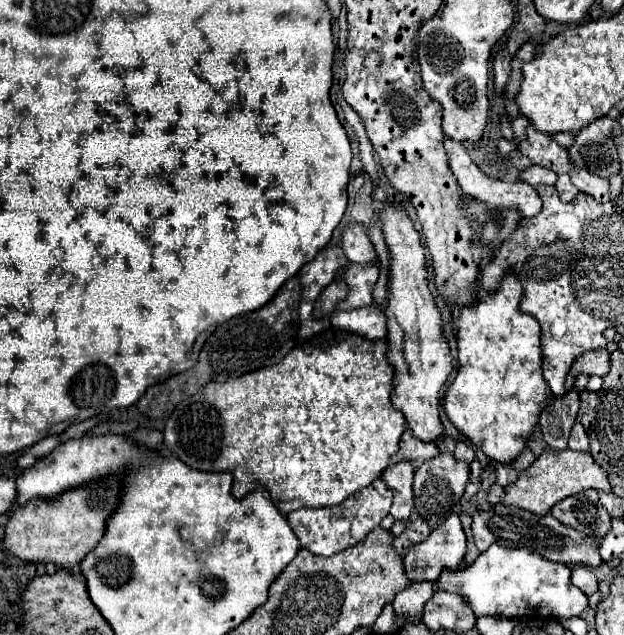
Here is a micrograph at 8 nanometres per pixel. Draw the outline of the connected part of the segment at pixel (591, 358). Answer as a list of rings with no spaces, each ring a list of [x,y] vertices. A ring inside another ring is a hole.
[[[606,348],[584,352],[584,354],[572,364],[572,370],[568,372],[568,378],[566,378],[566,392],[574,386],[574,380],[576,380],[580,374],[604,376],[606,372],[608,372],[608,350],[606,350]]]

